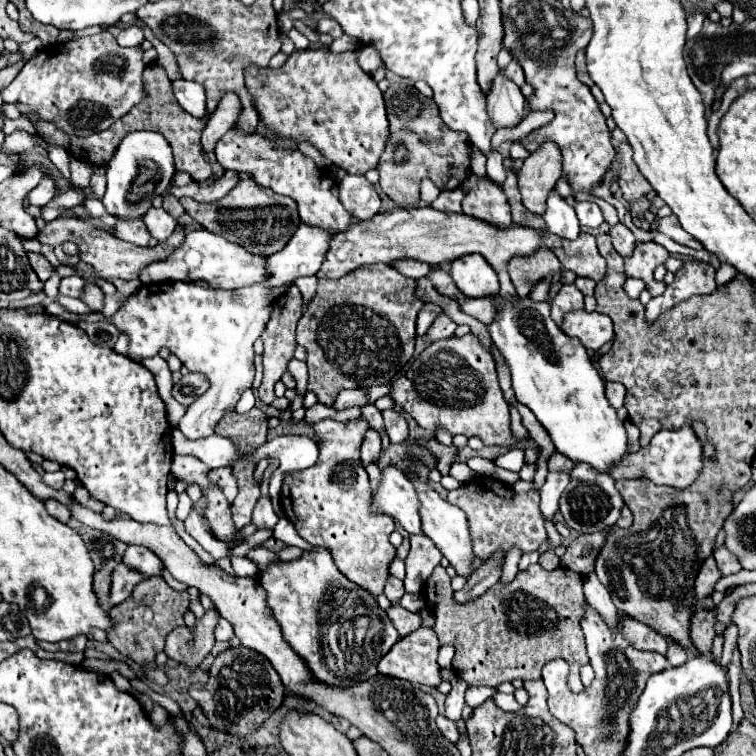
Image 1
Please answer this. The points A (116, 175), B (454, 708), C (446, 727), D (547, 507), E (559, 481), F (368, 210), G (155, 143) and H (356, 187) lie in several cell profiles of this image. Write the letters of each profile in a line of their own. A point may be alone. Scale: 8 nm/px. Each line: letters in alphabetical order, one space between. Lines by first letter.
A G
B
C
D E
F H

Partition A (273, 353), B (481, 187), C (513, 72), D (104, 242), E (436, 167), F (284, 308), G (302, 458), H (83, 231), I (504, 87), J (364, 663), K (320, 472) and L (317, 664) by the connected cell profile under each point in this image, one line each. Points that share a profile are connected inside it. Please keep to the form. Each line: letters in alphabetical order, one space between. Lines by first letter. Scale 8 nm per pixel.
A F
B
C
D H
E
G
I
J L
K

